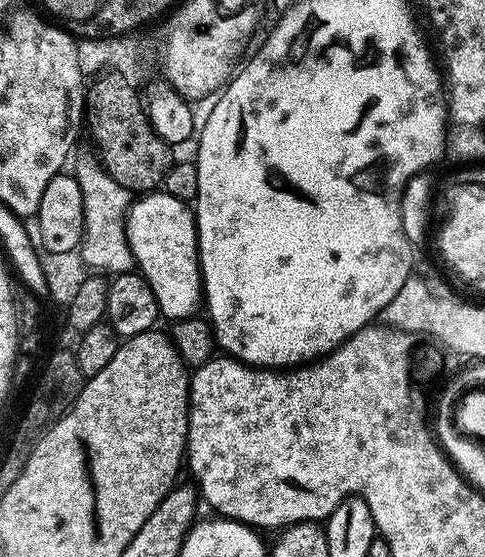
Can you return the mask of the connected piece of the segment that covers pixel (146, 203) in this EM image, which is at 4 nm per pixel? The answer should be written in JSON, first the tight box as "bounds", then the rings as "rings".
{"bounds":[126,190,202,322],"rings":[[[163,190],[151,191],[147,194],[141,195],[140,200],[131,205],[128,211],[128,219],[126,221],[128,226],[128,245],[132,247],[132,259],[138,265],[138,271],[144,280],[150,286],[150,290],[154,290],[154,298],[160,307],[160,316],[163,319],[168,319],[168,322],[177,322],[180,320],[187,320],[197,315],[196,307],[201,307],[202,304],[202,277],[200,275],[200,239],[196,236],[196,214],[195,211],[185,201],[174,198],[169,192]]]}

